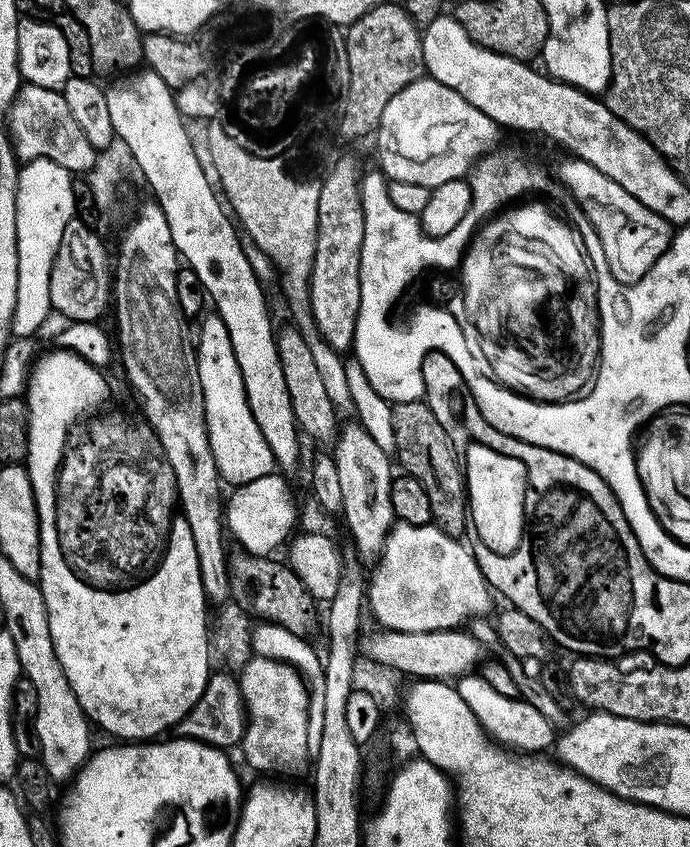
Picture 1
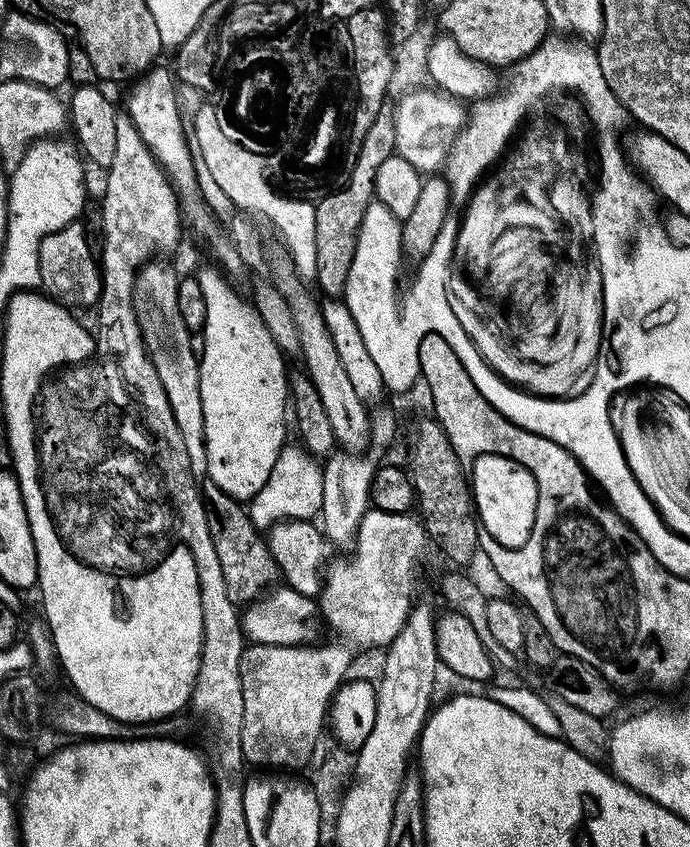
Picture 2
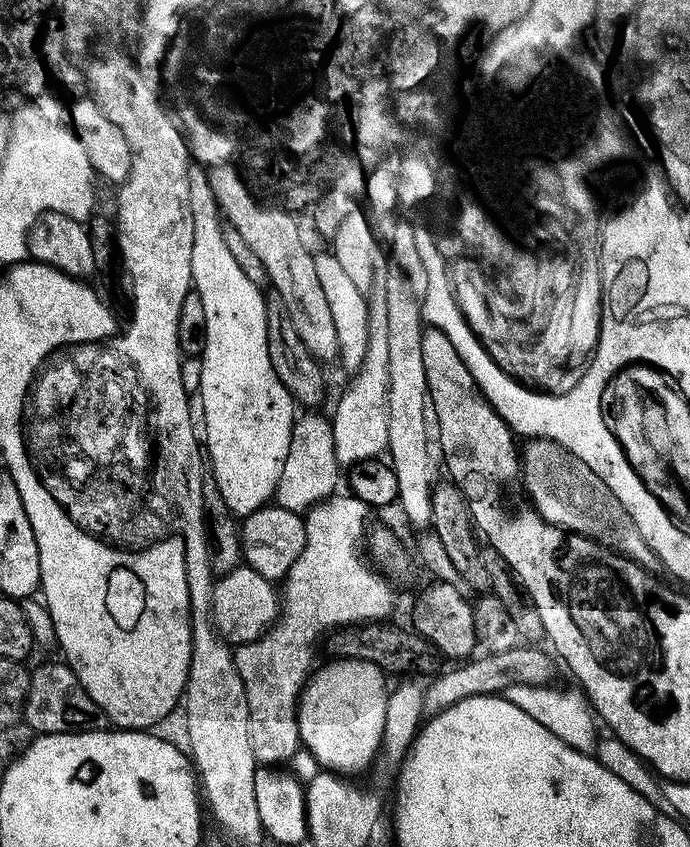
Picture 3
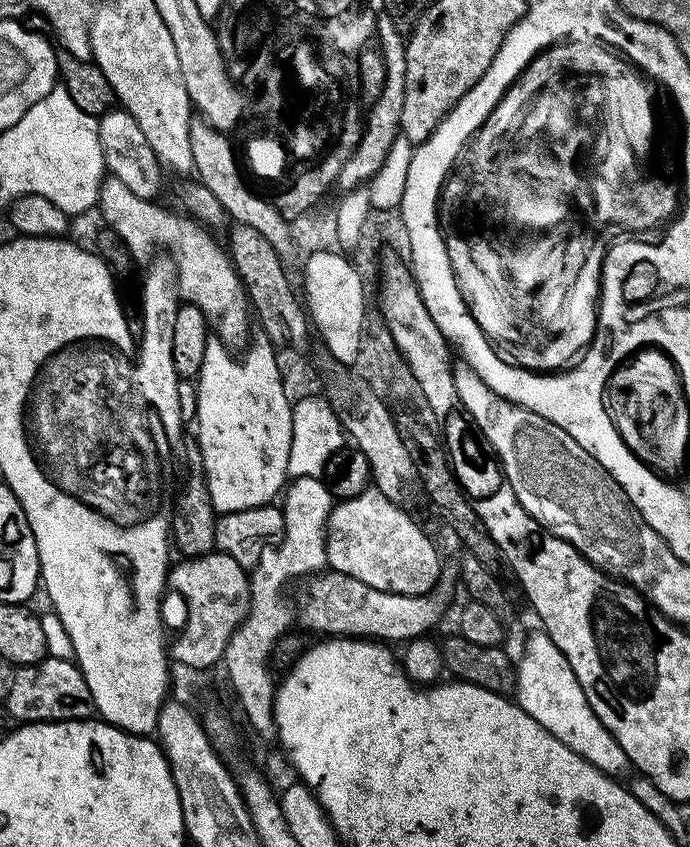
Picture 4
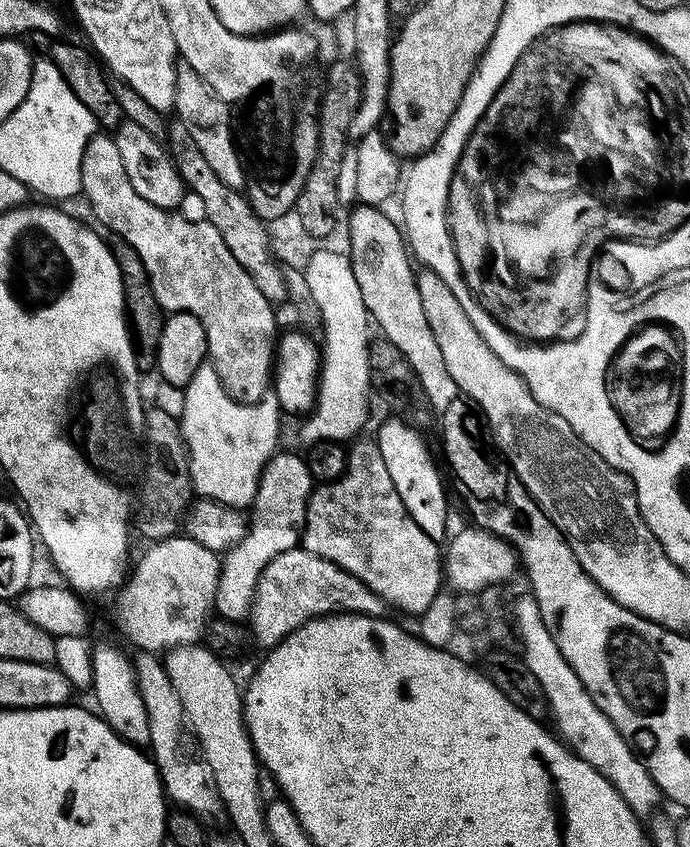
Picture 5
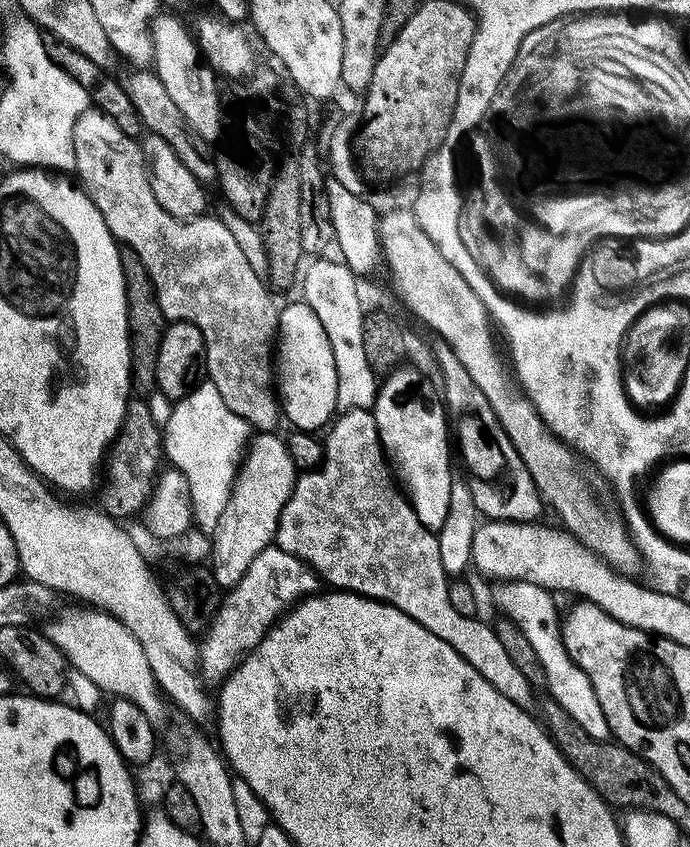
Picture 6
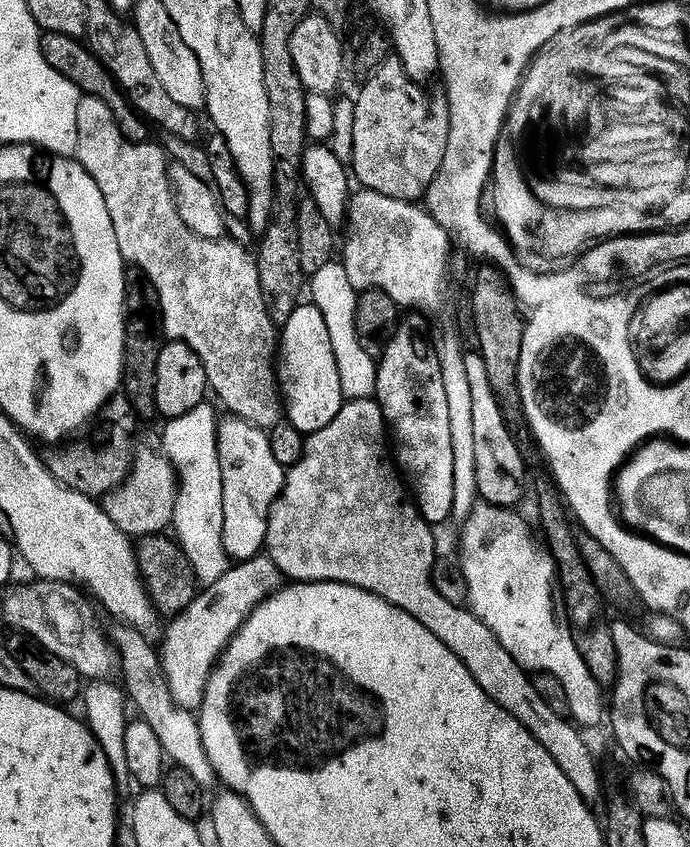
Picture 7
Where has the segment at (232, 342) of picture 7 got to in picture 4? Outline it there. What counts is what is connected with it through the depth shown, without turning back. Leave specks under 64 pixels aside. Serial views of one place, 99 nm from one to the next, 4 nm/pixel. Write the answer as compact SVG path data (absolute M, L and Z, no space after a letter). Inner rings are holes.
M109 175L100 183L98 212L104 215L103 223L126 242L133 257L140 258L147 248L161 244L164 248L177 248L174 263L176 266L176 287L181 301L196 304L205 316L214 321L216 328L225 341L236 340L244 332L244 311L250 305L246 299L244 285L236 269L223 255L219 256L212 248L207 248L209 233L191 218L167 216L158 204L150 200L140 200L118 178Z

